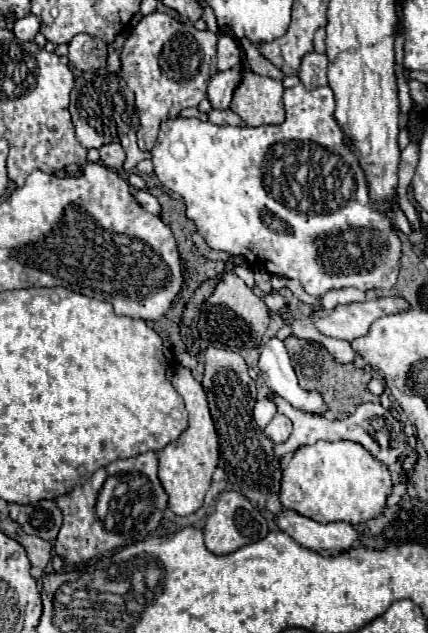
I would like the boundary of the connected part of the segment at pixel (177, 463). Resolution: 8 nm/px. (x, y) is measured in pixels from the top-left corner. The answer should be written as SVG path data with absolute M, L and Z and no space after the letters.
M188 368L176 370L176 374L172 378L172 386L184 398L190 424L188 424L188 430L176 442L170 442L164 450L158 452L158 460L160 460L158 478L168 494L168 508L176 516L188 516L188 514L194 514L202 506L204 494L210 488L212 472L218 466L218 436L216 436L212 416L208 412L206 394L204 394L200 382L196 382L192 378Z

